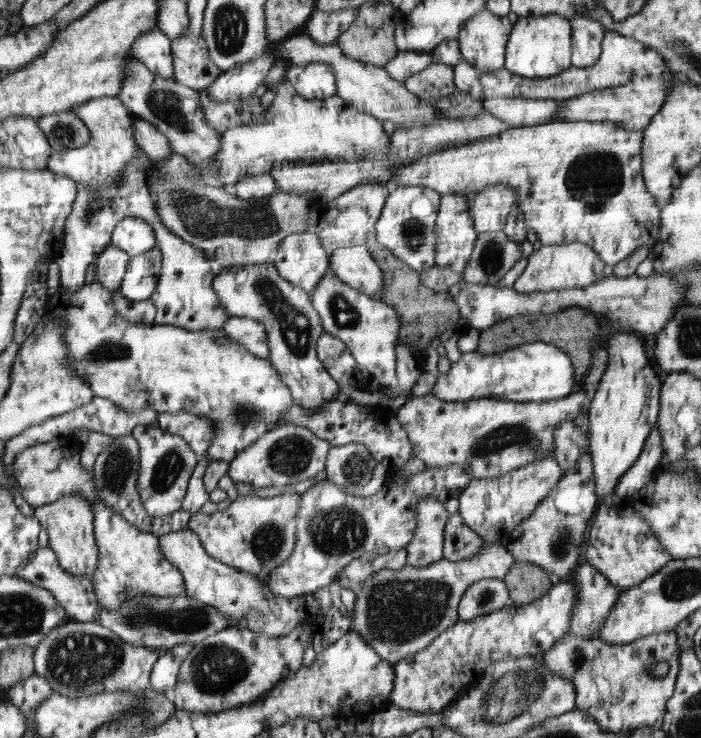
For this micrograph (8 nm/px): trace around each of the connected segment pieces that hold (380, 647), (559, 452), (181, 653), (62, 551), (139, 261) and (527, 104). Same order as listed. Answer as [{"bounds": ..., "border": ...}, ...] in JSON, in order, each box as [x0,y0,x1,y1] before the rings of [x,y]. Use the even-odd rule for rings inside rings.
[{"bounds":[353,540,514,663],"border":[[[485,540],[485,544],[477,553],[477,556],[452,562],[442,559],[428,566],[410,566],[409,564],[401,570],[388,570],[383,568],[372,575],[370,580],[365,580],[361,588],[356,591],[355,613],[353,616],[353,631],[366,639],[368,646],[371,646],[380,658],[395,663],[411,654],[419,653],[427,648],[446,629],[450,629],[459,620],[459,602],[463,593],[476,581],[487,578],[506,579],[514,564],[513,555],[504,547],[505,540]]]},{"bounds":[555,422,587,470],"border":[[[560,422],[555,428],[555,459],[563,470],[571,468],[577,463],[581,452],[587,446],[585,434],[574,422]]]},{"bounds":[151,643,194,692],"border":[[[184,643],[160,652],[159,660],[155,662],[151,672],[153,690],[172,692],[178,684],[179,669],[193,648],[194,644]]]},{"bounds":[34,494,99,581],"border":[[[69,494],[56,502],[34,509],[34,517],[43,523],[49,536],[50,548],[58,555],[63,569],[75,576],[87,576],[93,581],[99,564],[99,547],[95,542],[96,516],[91,502],[79,494]]]},{"bounds":[118,247,162,302],"border":[[[156,247],[148,253],[130,258],[124,281],[118,290],[124,298],[134,302],[149,300],[158,288],[160,274],[162,251]]]},{"bounds":[483,98,560,128],"border":[[[494,98],[483,102],[483,110],[503,119],[510,128],[536,126],[551,122],[559,114],[560,102],[554,100],[524,100],[524,98]]]}]

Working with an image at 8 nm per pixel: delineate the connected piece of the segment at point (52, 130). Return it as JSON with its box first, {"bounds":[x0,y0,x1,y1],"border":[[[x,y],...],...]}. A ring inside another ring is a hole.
{"bounds":[37,111,91,153],"border":[[[74,111],[48,114],[37,123],[54,152],[62,153],[78,149],[91,140],[91,131]]]}

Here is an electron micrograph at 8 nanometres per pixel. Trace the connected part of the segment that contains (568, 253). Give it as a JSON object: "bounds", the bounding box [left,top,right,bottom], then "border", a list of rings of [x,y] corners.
{"bounds":[513,243,614,294],"border":[[[563,243],[562,245],[542,246],[527,258],[528,266],[514,282],[513,289],[520,294],[543,293],[548,291],[586,288],[614,274],[614,268],[608,266],[590,246],[586,244]]]}

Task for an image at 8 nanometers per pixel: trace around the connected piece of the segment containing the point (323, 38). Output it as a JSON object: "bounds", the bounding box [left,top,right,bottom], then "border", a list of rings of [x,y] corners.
{"bounds":[303,6,360,45],"border":[[[360,6],[357,8],[340,8],[334,12],[320,12],[315,8],[310,20],[303,30],[310,34],[312,40],[324,45],[333,45],[357,17]]]}

